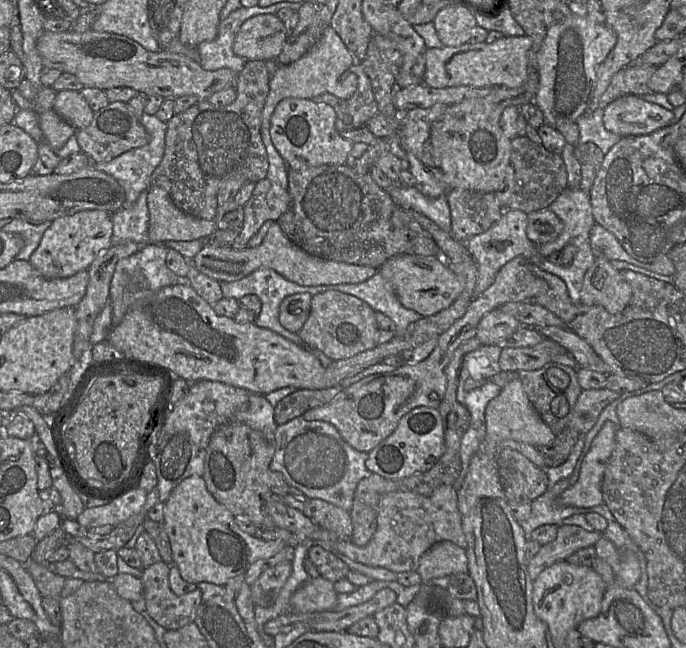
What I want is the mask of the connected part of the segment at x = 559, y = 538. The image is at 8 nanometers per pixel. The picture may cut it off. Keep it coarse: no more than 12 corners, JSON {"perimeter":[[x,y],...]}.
{"perimeter":[[558,526],[555,539],[528,562],[533,581],[545,569],[603,536],[577,526]]}

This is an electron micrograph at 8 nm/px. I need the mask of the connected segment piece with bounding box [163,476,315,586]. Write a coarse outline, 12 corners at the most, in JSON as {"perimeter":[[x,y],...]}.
{"perimeter":[[202,476],[164,503],[182,579],[224,586],[284,547],[242,531]]}

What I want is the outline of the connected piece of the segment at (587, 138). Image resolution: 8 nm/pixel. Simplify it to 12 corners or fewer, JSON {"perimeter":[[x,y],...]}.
{"perimeter":[[604,109],[577,120],[579,144],[606,155],[622,137],[608,131]]}

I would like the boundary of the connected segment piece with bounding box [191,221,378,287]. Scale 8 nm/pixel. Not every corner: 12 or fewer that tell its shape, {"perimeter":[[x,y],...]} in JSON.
{"perimeter":[[273,222],[255,248],[205,244],[191,261],[218,282],[260,268],[300,286],[359,284],[378,271],[313,257]]}

